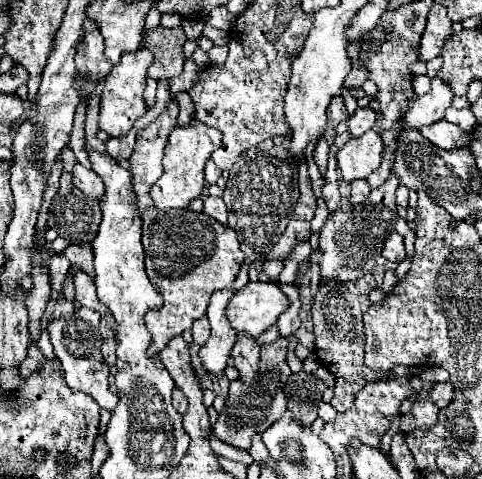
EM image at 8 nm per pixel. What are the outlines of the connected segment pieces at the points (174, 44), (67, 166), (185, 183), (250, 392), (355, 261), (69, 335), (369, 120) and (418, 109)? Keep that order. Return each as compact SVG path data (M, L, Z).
M157 26L149 36L147 36L147 46L149 52L155 56L153 64L149 66L147 76L155 80L163 78L173 78L179 76L183 70L183 44L185 44L185 34L181 26L175 28L163 28Z
M65 146L61 152L59 152L59 160L61 160L61 164L63 164L63 174L61 176L65 176L65 178L73 178L73 166L75 166L75 154L73 154L73 150L69 148L69 146Z
M191 116L187 126L179 126L171 132L167 148L165 148L165 158L163 158L163 176L153 184L151 188L151 198L159 210L167 208L187 208L193 198L201 196L205 180L201 180L201 172L205 162L211 158L213 150L221 146L221 132L217 128L211 128L203 122L199 122L195 116Z
M279 336L275 342L261 346L261 362L259 362L259 370L261 376L257 378L257 384L243 384L241 380L231 382L229 388L229 400L223 408L223 412L217 418L217 424L213 426L213 434L235 446L235 448L243 448L247 450L251 446L251 438L257 432L265 432L265 428L269 428L269 424L273 424L275 420L279 420L285 414L285 396L281 392L281 388L285 386L287 376L291 374L289 366L287 366L287 346L293 340L291 336Z
M391 176L381 188L371 190L365 202L357 204L349 210L331 212L323 230L319 234L319 246L323 248L321 256L321 276L335 278L339 282L355 280L369 272L375 266L375 258L381 254L385 238L395 230L397 222L397 204L395 204L395 190L401 182Z
M81 307L71 316L61 316L53 320L47 330L51 336L51 344L55 346L55 356L61 360L61 366L65 370L65 380L71 388L89 392L101 408L113 410L117 406L117 396L109 390L109 368L103 362L101 356L102 338L99 331L101 316L97 312Z
M357 108L355 114L347 122L347 128L353 136L361 136L363 132L371 130L373 126L375 126L375 112L371 108Z
M435 76L431 80L431 92L417 98L413 108L405 114L405 118L397 126L419 130L421 126L441 120L445 116L445 110L451 106L453 96L455 96L455 92L449 88L449 84L445 80L441 80L439 76Z

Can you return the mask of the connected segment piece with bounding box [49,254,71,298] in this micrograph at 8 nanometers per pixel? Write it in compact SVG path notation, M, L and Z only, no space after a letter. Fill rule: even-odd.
M53 254L51 256L51 262L49 262L49 272L51 272L51 288L53 288L53 298L59 296L61 292L61 282L63 282L63 276L65 272L69 270L71 262L63 256L63 254Z

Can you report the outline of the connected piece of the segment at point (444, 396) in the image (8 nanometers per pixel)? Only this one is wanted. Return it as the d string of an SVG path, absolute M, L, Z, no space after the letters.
M437 382L433 384L433 388L429 390L429 400L437 406L437 408L445 408L451 402L453 396L453 386L449 382Z

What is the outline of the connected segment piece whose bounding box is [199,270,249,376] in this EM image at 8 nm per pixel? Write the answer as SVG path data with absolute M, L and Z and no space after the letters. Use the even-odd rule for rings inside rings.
M245 270L241 274L237 274L235 282L231 288L225 290L217 290L211 296L211 302L207 306L207 318L211 324L211 336L207 340L207 344L201 346L199 350L199 360L203 364L203 370L209 376L219 376L223 374L223 370L227 368L227 360L231 356L231 350L235 346L235 338L237 334L233 332L227 316L225 316L225 306L229 302L229 298L241 290L245 284L249 282Z

